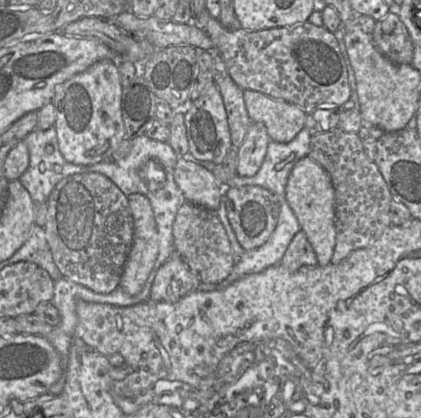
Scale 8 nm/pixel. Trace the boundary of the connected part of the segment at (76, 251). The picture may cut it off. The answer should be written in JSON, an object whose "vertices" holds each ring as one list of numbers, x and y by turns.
{"vertices":[[88,172,59,181,46,205,45,238,61,275,96,293,116,289,134,237,128,196,105,175]]}

